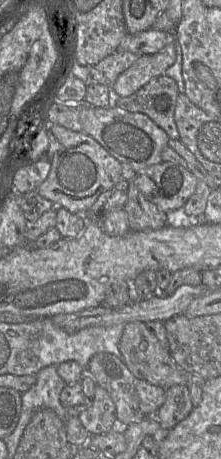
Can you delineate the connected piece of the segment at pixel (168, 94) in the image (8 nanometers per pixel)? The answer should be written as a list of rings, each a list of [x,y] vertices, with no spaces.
[[[166,75],[153,77],[130,96],[114,96],[113,106],[147,115],[170,139],[179,139],[174,112],[179,95],[176,81]]]

